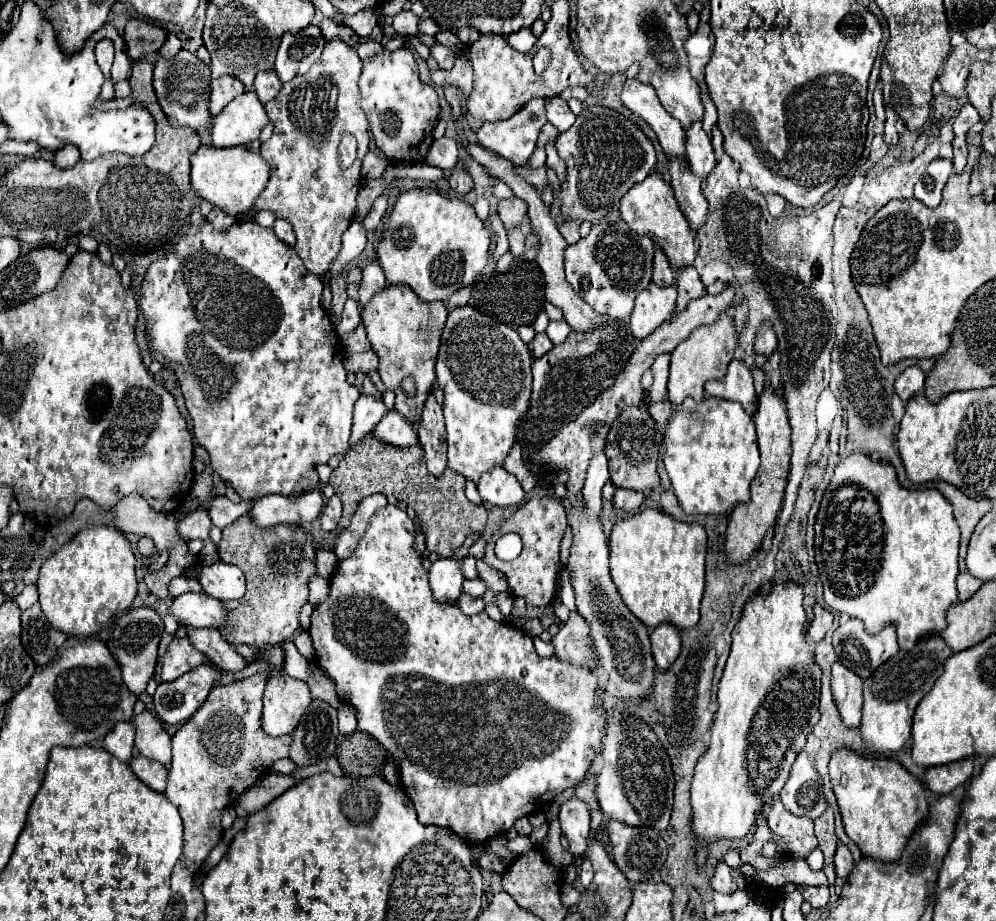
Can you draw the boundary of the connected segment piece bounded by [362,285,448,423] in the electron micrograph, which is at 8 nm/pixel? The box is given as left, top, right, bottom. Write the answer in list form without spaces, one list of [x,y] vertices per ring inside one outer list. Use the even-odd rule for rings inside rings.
[[[388,285],[378,291],[364,307],[362,307],[362,323],[368,333],[368,341],[372,349],[380,357],[380,377],[388,389],[396,393],[396,411],[404,415],[408,421],[416,421],[414,409],[422,409],[436,377],[434,363],[440,347],[440,335],[446,323],[448,311],[442,301],[424,303],[416,297],[416,293],[408,285]],[[412,377],[416,383],[416,393],[406,395],[402,391],[402,379]]]

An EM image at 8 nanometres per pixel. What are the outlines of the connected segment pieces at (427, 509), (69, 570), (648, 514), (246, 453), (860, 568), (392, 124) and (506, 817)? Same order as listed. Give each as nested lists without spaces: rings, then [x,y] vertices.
[[[368,433],[360,443],[348,449],[340,465],[332,471],[330,485],[334,487],[344,505],[344,513],[336,529],[336,535],[340,535],[340,531],[350,525],[352,513],[356,511],[360,499],[374,493],[394,495],[396,499],[402,499],[406,503],[412,499],[412,509],[416,511],[418,519],[417,525],[420,531],[421,528],[425,531],[426,547],[428,551],[436,551],[440,557],[452,557],[452,553],[464,545],[466,533],[482,531],[486,525],[486,509],[484,505],[474,505],[466,499],[464,477],[460,473],[446,469],[440,477],[434,477],[426,469],[424,449],[420,445],[386,445],[380,439],[376,439],[374,433]]]
[[[84,527],[42,563],[36,583],[42,611],[66,635],[92,637],[102,631],[110,617],[124,613],[132,605],[138,593],[134,569],[136,557],[132,547],[116,527]]]
[[[642,509],[640,513],[614,523],[610,533],[610,573],[626,607],[648,627],[672,623],[678,629],[690,629],[698,623],[698,605],[704,593],[704,559],[706,531],[698,523],[682,523],[658,509]]]
[[[208,219],[202,221],[202,225],[190,225],[182,239],[160,259],[156,259],[140,285],[138,291],[138,305],[146,317],[146,325],[152,333],[152,341],[156,351],[160,351],[166,357],[166,367],[176,373],[176,367],[182,367],[182,377],[178,377],[182,395],[186,399],[188,413],[194,423],[194,439],[200,447],[204,447],[210,455],[212,469],[220,475],[220,479],[230,485],[244,501],[264,497],[270,493],[284,495],[284,497],[298,497],[306,491],[312,491],[318,487],[318,473],[316,467],[322,463],[328,463],[334,455],[346,453],[350,447],[350,433],[352,433],[352,413],[354,413],[354,403],[358,401],[360,393],[356,387],[346,383],[346,369],[342,365],[342,351],[338,345],[338,337],[334,333],[332,321],[322,307],[322,281],[308,273],[304,269],[304,263],[300,257],[294,253],[294,247],[282,243],[274,229],[266,229],[258,225],[256,221],[238,221],[226,231],[216,231]]]
[[[856,451],[850,457],[846,457],[844,461],[838,463],[834,477],[824,493],[818,517],[816,517],[816,537],[814,537],[814,547],[816,547],[816,565],[820,571],[820,581],[824,585],[824,601],[830,609],[838,611],[838,613],[848,613],[854,619],[864,621],[866,633],[876,635],[880,633],[886,625],[894,625],[898,631],[898,643],[900,649],[912,649],[916,647],[916,643],[928,635],[938,635],[946,629],[946,613],[952,607],[952,603],[958,597],[956,591],[956,575],[958,575],[958,541],[960,541],[960,531],[958,525],[954,521],[952,515],[952,505],[944,499],[944,495],[936,489],[924,489],[924,491],[908,491],[904,489],[898,479],[896,479],[896,471],[890,463],[882,463],[882,461],[872,461],[868,455]]]
[[[406,47],[396,51],[382,49],[368,63],[364,63],[358,87],[360,107],[366,113],[374,141],[384,155],[392,161],[404,163],[424,161],[428,147],[432,145],[432,129],[438,123],[440,105],[436,89],[420,81],[412,51]]]
[[[386,505],[380,513],[376,513],[376,517],[372,517],[372,521],[368,523],[368,529],[360,539],[360,545],[354,551],[354,555],[338,563],[338,571],[332,575],[330,581],[328,599],[312,613],[310,637],[316,649],[316,661],[322,667],[322,671],[336,683],[336,693],[340,701],[352,705],[358,711],[358,731],[372,735],[388,751],[388,757],[392,757],[398,763],[402,786],[418,813],[420,823],[450,829],[470,845],[486,843],[496,835],[504,835],[516,819],[544,809],[558,793],[562,793],[568,787],[574,787],[584,777],[592,759],[600,751],[600,739],[606,721],[602,707],[598,709],[598,713],[592,711],[596,703],[594,689],[598,687],[598,681],[588,669],[572,665],[568,661],[560,661],[556,655],[540,659],[534,649],[532,637],[526,631],[516,629],[512,623],[496,623],[488,617],[486,611],[468,617],[460,611],[456,603],[436,601],[428,585],[428,569],[424,569],[422,555],[414,549],[416,533],[416,523],[400,507]]]

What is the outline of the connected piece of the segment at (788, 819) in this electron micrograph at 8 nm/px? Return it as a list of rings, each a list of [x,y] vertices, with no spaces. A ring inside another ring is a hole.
[[[780,799],[772,801],[766,821],[778,841],[786,845],[786,853],[792,859],[806,859],[818,847],[814,837],[814,823],[808,817],[796,817],[788,813]]]

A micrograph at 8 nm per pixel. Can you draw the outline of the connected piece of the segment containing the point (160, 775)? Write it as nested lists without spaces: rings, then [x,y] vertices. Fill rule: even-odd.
[[[142,755],[130,759],[130,769],[136,773],[136,777],[140,781],[144,781],[150,789],[154,791],[164,791],[166,789],[166,777],[168,777],[168,771],[164,765],[152,761],[152,759],[146,759]]]

